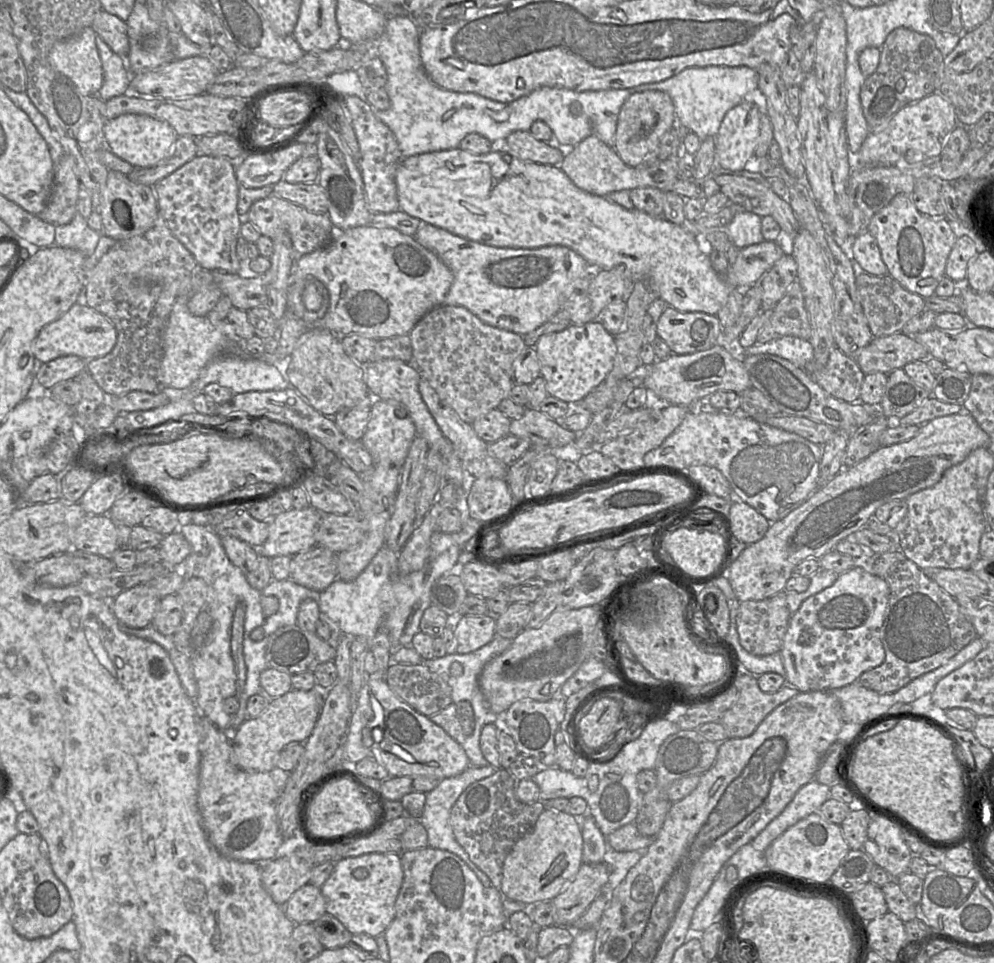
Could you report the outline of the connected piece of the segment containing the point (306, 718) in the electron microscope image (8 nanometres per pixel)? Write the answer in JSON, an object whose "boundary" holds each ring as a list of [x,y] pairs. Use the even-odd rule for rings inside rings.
{"boundary":[[[318,688],[309,691],[292,689],[270,699],[267,708],[257,717],[248,718],[231,732],[234,764],[248,772],[277,771],[281,750],[292,742],[304,743],[311,735],[324,702],[324,692]]]}

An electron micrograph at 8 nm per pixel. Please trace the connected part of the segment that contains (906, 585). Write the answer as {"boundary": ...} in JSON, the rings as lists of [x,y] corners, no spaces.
{"boundary":[[[867,550],[865,557],[857,560],[861,560],[861,568],[882,578],[890,589],[886,617],[882,626],[885,660],[881,665],[864,672],[857,681],[860,685],[880,694],[896,692],[915,678],[945,664],[978,637],[972,623],[961,612],[958,601],[930,579],[921,568],[909,560],[901,551],[875,553]]]}

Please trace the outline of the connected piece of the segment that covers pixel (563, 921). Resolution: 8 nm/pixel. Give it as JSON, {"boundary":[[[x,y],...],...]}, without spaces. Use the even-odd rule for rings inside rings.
{"boundary":[[[605,862],[582,863],[573,879],[551,901],[554,924],[569,927],[596,896],[608,890],[610,868]]]}

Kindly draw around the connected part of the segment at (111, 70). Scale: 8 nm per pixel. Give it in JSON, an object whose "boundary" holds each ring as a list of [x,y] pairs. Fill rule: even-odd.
{"boundary":[[[96,34],[95,43],[102,63],[103,84],[98,97],[108,101],[113,97],[131,92],[131,73],[127,67],[126,59],[119,56]]]}

